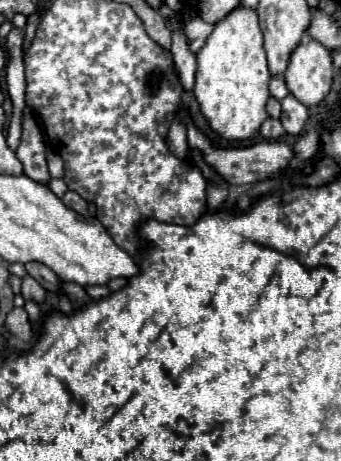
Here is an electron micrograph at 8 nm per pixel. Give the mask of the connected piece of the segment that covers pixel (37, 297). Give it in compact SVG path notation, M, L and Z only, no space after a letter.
M30 275L22 277L22 297L24 299L34 299L34 301L42 303L44 295L46 295L46 291L40 287L40 283L34 277L30 277Z

